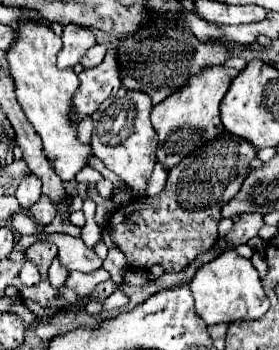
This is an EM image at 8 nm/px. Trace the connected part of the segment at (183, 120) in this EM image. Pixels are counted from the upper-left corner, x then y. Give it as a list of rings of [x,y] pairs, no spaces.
[[[226,65],[204,67],[204,71],[200,71],[200,75],[194,75],[192,79],[188,79],[188,83],[180,91],[172,93],[168,99],[154,105],[150,119],[152,119],[152,125],[160,139],[156,155],[158,155],[158,161],[166,169],[172,169],[186,155],[190,155],[196,147],[218,137],[224,131],[224,125],[220,121],[220,101],[224,99],[226,91],[236,75],[238,75],[238,71],[232,67],[226,67]]]

